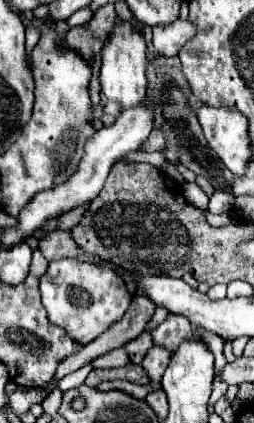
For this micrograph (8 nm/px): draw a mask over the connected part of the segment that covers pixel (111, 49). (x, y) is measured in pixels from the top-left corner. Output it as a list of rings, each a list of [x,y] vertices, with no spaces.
[[[119,22],[119,30],[111,34],[107,46],[103,46],[103,66],[101,66],[101,92],[107,100],[121,104],[121,110],[129,110],[143,104],[147,78],[145,78],[147,58],[145,58],[145,38],[127,22]]]

